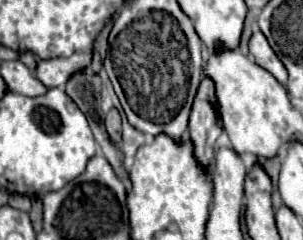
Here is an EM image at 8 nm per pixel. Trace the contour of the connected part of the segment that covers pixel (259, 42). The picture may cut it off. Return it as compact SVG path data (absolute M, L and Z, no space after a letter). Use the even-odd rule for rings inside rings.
M255 30L251 34L251 40L249 40L249 52L253 54L255 62L265 68L267 72L271 72L279 84L285 84L287 82L287 70L283 66L283 62L275 56L273 48L267 44L267 38L263 36L261 30Z

